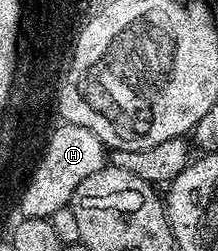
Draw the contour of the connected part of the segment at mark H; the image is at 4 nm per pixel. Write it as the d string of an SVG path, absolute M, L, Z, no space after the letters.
M69 122L61 125L57 132L55 131L48 136L43 147L41 156L44 166L41 166L41 170L37 172L32 186L29 187L29 192L19 199L22 211L20 214L24 218L48 219L51 213L55 213L55 209L70 206L75 189L79 189L79 185L83 181L87 181L87 177L91 177L91 173L106 166L107 148L93 139L91 135L83 130L73 130Z

